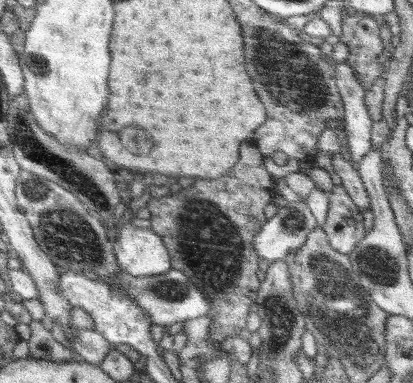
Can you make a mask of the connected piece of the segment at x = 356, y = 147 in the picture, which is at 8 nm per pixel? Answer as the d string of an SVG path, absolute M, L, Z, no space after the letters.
M347 62L336 63L335 79L344 107L342 119L349 157L351 157L351 161L360 163L372 149L370 142L372 121L364 102L366 91Z

